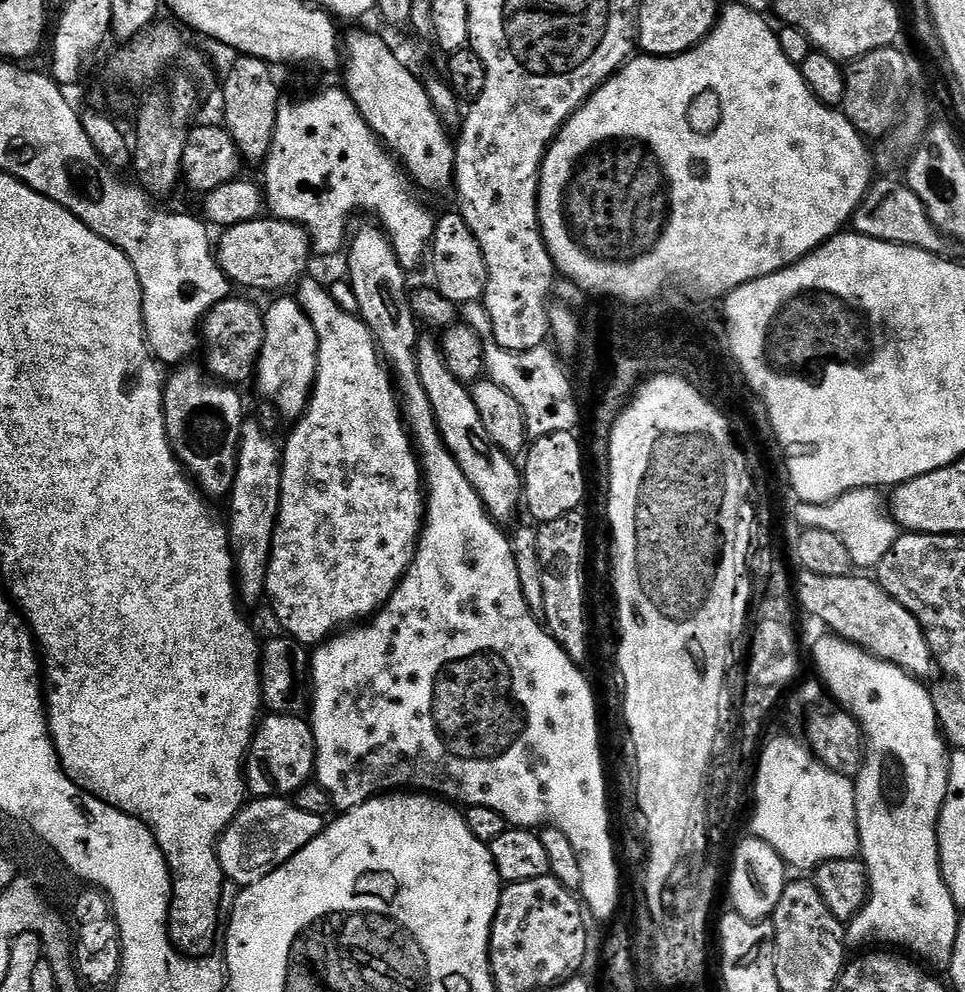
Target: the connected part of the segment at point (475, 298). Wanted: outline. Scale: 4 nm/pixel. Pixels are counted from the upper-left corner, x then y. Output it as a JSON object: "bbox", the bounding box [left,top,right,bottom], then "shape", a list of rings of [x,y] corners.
{"bbox":[430,210,486,306],"shape":[[[452,210],[443,217],[442,215],[436,221],[436,229],[430,241],[430,260],[432,256],[432,272],[436,275],[434,280],[435,287],[440,289],[440,293],[450,302],[457,306],[466,304],[475,304],[483,301],[484,291],[486,290],[486,258],[482,254],[482,246],[478,246],[478,238],[474,238],[474,230],[466,226],[466,218],[462,218],[459,211]]]}

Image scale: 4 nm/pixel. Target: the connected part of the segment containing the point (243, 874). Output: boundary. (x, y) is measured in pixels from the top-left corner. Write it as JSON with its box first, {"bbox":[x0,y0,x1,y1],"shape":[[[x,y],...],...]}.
{"bbox":[216,797,325,888],"shape":[[[257,797],[245,803],[227,830],[221,833],[217,844],[216,853],[225,879],[240,888],[260,881],[276,865],[283,864],[313,841],[325,827],[323,817],[298,809],[285,797]]]}

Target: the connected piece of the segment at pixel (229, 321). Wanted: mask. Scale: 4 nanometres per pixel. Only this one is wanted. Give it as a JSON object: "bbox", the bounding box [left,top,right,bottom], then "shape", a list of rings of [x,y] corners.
{"bbox":[200,296,265,385],"shape":[[[231,296],[223,300],[207,313],[200,327],[200,342],[202,352],[204,348],[204,360],[202,359],[205,371],[213,379],[229,385],[239,385],[238,382],[248,381],[255,375],[256,364],[260,359],[262,342],[265,340],[264,315],[254,303],[238,296]]]}

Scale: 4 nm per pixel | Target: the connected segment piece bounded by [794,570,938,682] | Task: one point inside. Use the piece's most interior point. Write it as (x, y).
(856, 608)

